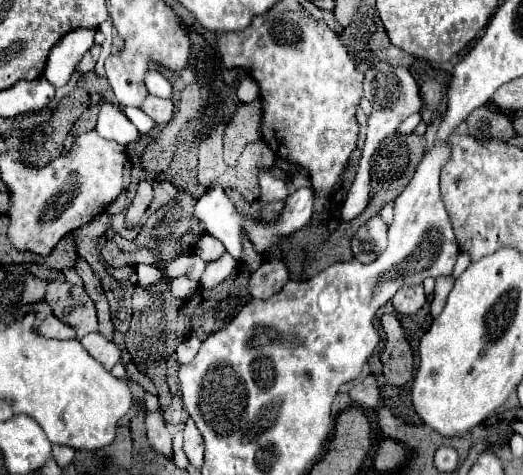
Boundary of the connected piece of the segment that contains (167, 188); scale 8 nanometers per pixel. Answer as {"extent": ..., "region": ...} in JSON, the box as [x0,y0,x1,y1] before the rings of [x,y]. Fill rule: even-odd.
{"extent":[145,181,176,215],"region":[[[154,181],[152,183],[154,187],[154,201],[150,203],[150,207],[146,211],[145,215],[152,215],[154,211],[158,211],[158,207],[166,205],[170,199],[174,199],[176,195],[176,187],[170,183],[170,181]],[[166,195],[166,197],[164,197]],[[172,195],[172,197],[170,197]]]}

